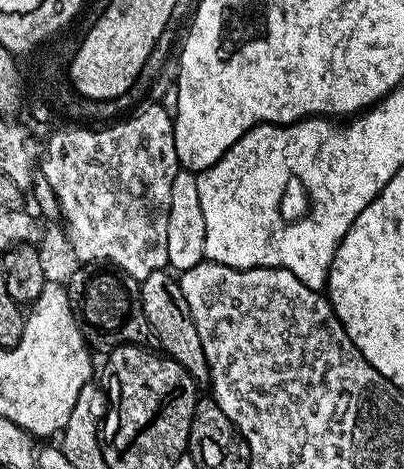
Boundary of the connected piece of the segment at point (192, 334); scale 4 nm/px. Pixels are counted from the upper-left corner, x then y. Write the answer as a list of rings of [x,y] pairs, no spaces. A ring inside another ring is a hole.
[[[166,269],[148,275],[148,279],[140,282],[140,299],[144,319],[148,319],[148,327],[156,345],[158,341],[157,348],[176,363],[180,363],[180,367],[184,367],[184,371],[188,371],[188,375],[192,375],[195,381],[209,382],[210,368],[208,359],[204,359],[204,343],[200,343],[196,323],[190,318],[188,299],[184,299],[184,291],[178,285],[178,277]]]

